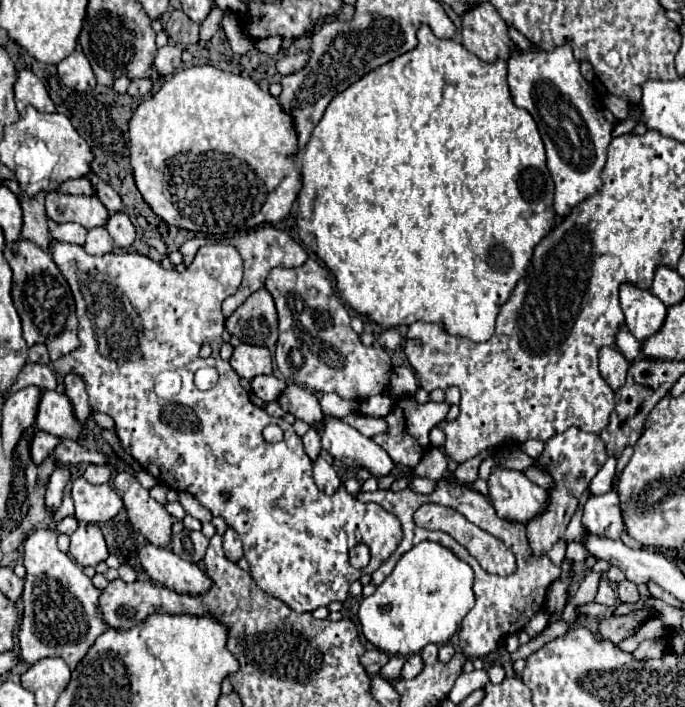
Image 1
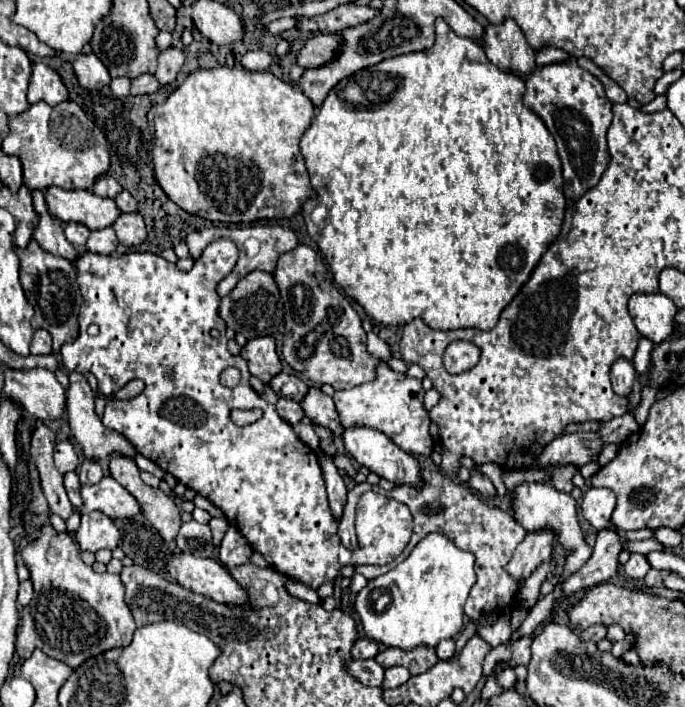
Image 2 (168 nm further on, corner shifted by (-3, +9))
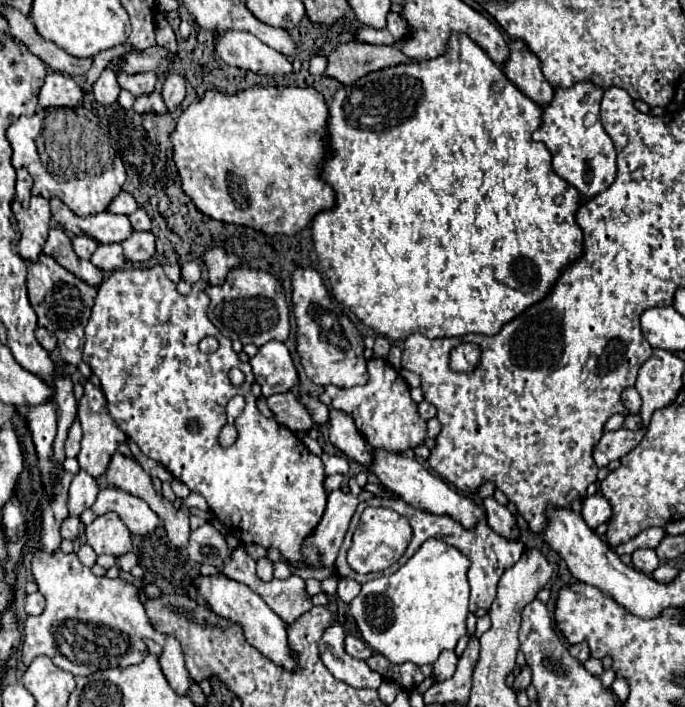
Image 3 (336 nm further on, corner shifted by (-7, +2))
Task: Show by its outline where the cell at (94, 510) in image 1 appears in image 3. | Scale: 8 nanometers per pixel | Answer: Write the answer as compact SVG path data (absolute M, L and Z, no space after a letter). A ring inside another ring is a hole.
M113 487L101 489L91 509L95 515L105 515L107 511L115 511L133 535L147 535L159 523L159 517L149 509L149 505L143 499Z

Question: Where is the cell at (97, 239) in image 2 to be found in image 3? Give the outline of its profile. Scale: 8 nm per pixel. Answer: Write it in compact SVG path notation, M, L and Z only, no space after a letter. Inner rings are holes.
M111 243L111 245L99 245L97 251L91 257L91 263L95 267L99 267L105 273L111 273L115 269L121 269L125 265L125 257L123 257L123 249L119 243Z

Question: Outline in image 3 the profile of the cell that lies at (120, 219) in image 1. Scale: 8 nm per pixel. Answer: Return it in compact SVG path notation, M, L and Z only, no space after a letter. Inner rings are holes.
M135 231L127 241L121 243L127 261L131 263L143 263L149 261L155 255L155 237L153 233Z

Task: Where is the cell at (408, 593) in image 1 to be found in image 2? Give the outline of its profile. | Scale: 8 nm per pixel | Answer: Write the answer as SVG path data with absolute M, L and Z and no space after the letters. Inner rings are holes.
M435 532L435 534L427 534L413 548L413 552L401 564L397 564L391 572L371 580L357 594L355 610L361 618L361 626L365 634L375 642L381 642L385 646L403 648L403 650L411 650L419 644L437 646L439 640L453 638L463 628L463 606L475 582L477 582L475 556L471 552L459 550L447 536Z

